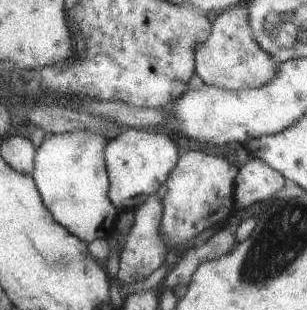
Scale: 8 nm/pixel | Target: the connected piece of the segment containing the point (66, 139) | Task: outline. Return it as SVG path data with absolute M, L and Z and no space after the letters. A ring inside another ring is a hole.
M99 126L95 132L74 130L70 133L45 133L43 143L37 148L36 167L32 174L42 199L54 219L86 243L99 240L99 238L111 239L115 234L115 218L119 214L118 207L110 199L111 181L106 167L106 150L111 140L108 141L101 132L105 131Z

